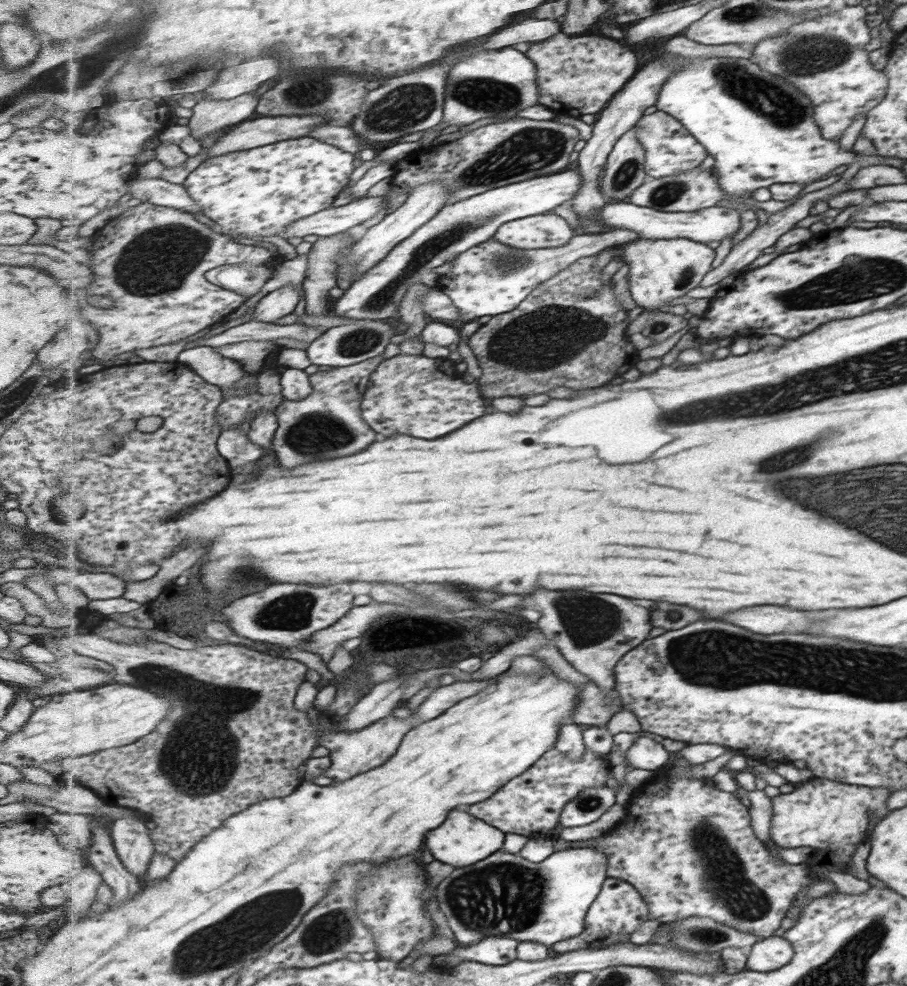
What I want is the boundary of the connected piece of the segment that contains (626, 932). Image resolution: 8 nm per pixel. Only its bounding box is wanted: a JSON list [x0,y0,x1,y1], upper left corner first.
[550,877,650,954]

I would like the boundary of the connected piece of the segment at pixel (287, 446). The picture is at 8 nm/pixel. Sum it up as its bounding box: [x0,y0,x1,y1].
[271,354,385,468]

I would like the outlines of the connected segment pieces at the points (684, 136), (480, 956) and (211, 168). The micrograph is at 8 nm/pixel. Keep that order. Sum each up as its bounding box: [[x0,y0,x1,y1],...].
[[637,110,709,178],[455,936,520,965],[183,138,355,238]]

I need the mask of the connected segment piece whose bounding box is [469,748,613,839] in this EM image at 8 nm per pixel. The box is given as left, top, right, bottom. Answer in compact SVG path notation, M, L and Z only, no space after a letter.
M553 748L546 752L529 770L520 774L519 778L515 777L507 786L503 786L503 790L499 790L499 794L495 794L495 798L471 806L469 812L475 814L477 818L483 818L485 822L491 822L491 826L499 826L499 830L503 830L504 833L522 834L530 839L553 838L553 830L559 826L561 812L566 809L567 804L584 790L605 786L611 768L613 768L611 762L602 759L602 755L589 748L580 759L569 758L559 749Z

